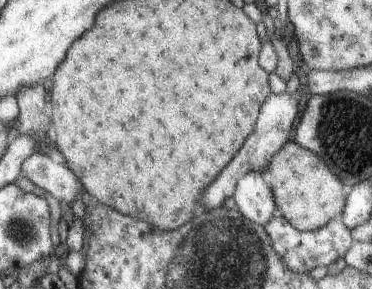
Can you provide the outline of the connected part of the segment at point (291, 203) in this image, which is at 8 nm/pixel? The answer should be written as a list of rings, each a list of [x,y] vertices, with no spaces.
[[[288,141],[269,164],[272,174],[272,191],[278,212],[297,231],[318,230],[321,226],[338,219],[344,212],[348,198],[344,197],[344,183],[314,151]]]

